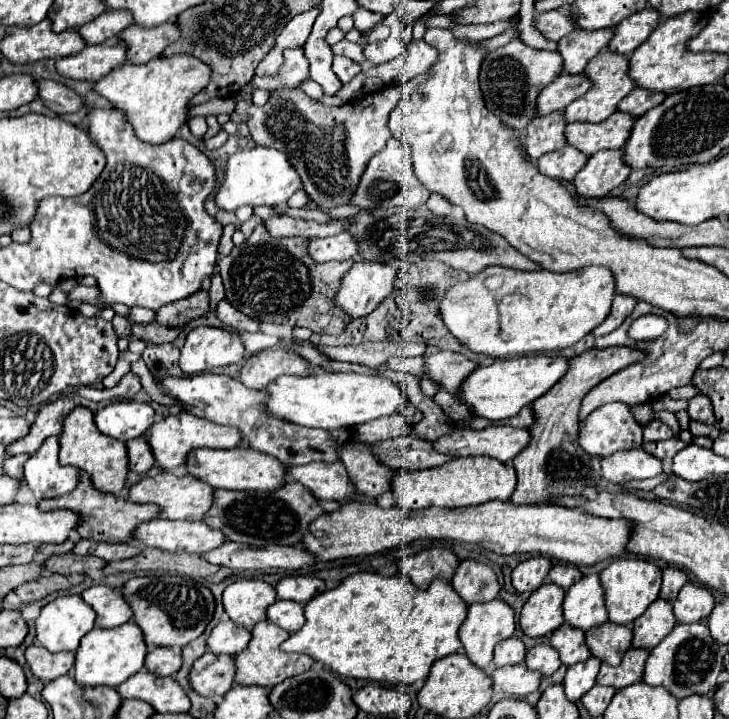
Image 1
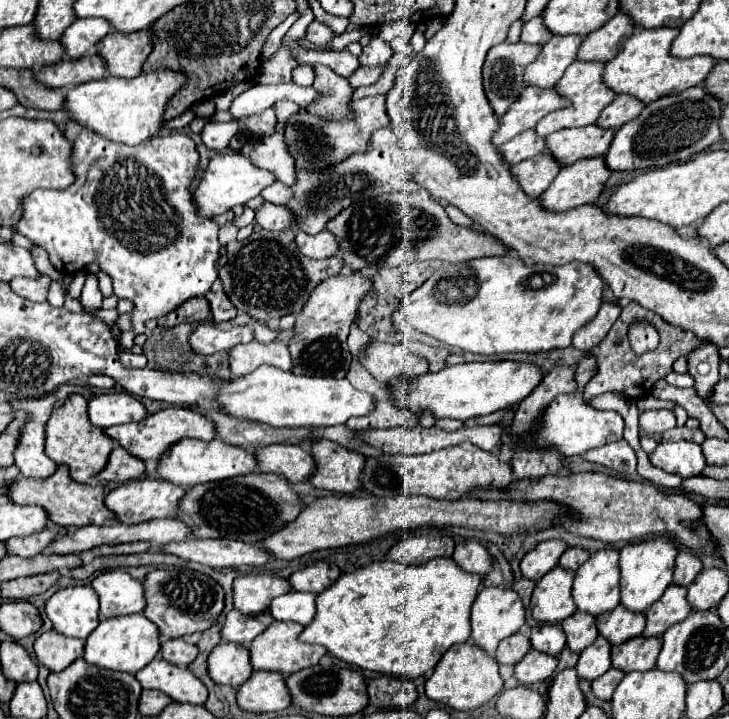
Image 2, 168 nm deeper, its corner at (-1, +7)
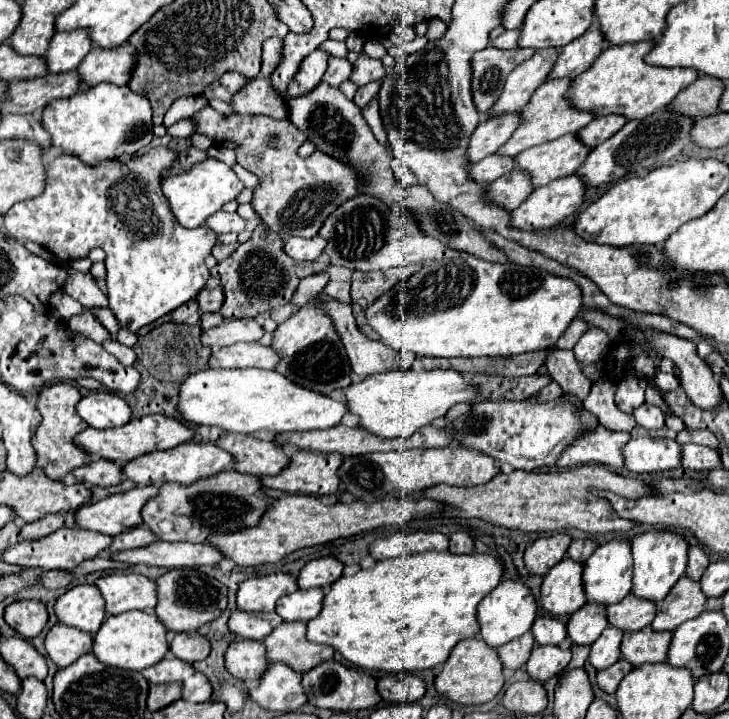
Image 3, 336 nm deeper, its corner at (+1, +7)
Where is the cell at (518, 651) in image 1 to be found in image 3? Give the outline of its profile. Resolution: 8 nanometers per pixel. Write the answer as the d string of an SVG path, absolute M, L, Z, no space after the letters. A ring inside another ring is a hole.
M526 632L524 636L500 646L498 648L498 658L502 660L502 664L506 668L518 670L526 664L532 648L534 648L534 636L532 636L532 632Z

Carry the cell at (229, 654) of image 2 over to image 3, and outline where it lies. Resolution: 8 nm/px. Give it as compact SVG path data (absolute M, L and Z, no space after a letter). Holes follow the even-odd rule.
M234 640L224 654L224 664L234 678L248 684L258 682L268 668L268 662L264 660L264 646L252 640Z

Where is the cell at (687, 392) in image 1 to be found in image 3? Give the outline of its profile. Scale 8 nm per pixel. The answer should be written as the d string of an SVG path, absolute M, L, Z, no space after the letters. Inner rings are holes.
M660 372L660 374L656 374L656 384L660 386L660 390L670 392L670 390L674 390L674 388L680 386L680 380L678 380L676 374L664 374L664 372Z

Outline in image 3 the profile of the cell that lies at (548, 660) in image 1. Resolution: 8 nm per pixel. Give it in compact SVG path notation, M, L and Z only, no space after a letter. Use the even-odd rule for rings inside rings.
M538 616L532 624L532 634L536 638L536 644L552 644L558 646L566 638L566 626L558 618L552 616Z

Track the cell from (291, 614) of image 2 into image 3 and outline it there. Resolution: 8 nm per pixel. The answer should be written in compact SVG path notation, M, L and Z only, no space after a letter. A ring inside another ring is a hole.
M296 590L276 602L276 612L284 622L310 622L322 608L324 590Z

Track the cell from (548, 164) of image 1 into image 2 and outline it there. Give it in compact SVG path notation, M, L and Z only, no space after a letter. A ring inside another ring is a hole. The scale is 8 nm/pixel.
M538 154L532 160L526 160L522 164L516 164L514 168L510 168L514 180L520 184L522 192L526 192L526 196L540 196L540 192L544 192L550 182L554 180L554 176L560 172L560 164L550 156L550 154Z

